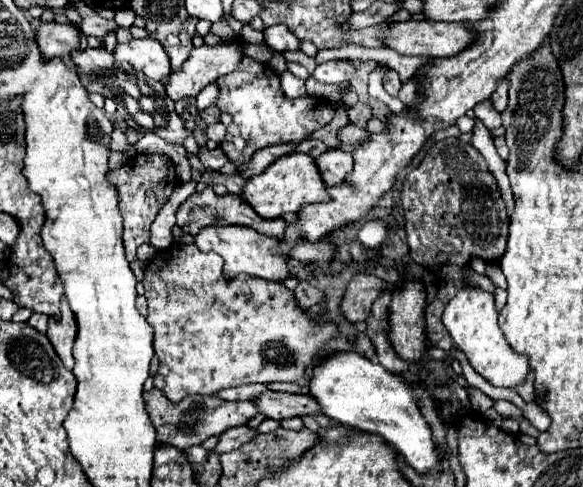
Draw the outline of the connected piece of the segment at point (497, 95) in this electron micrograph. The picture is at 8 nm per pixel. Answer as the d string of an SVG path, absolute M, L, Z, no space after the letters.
M506 78L498 84L498 88L496 88L496 92L492 94L490 100L492 100L492 106L494 106L496 112L504 112L506 104L508 104L508 80Z

